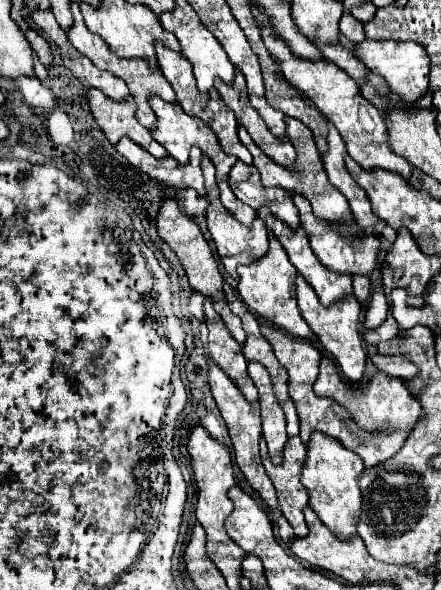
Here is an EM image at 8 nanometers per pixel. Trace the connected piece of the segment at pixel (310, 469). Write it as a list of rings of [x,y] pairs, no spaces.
[[[312,432],[308,442],[306,462],[300,472],[300,482],[308,490],[308,506],[318,514],[318,518],[340,538],[356,534],[356,520],[360,514],[362,498],[358,490],[358,476],[364,470],[364,464],[358,454],[344,448],[336,438],[322,432]]]

